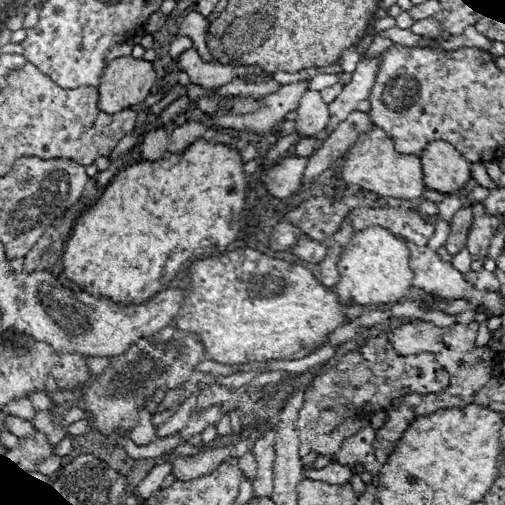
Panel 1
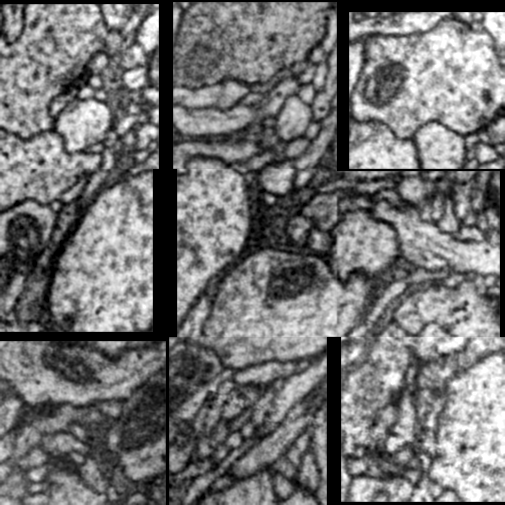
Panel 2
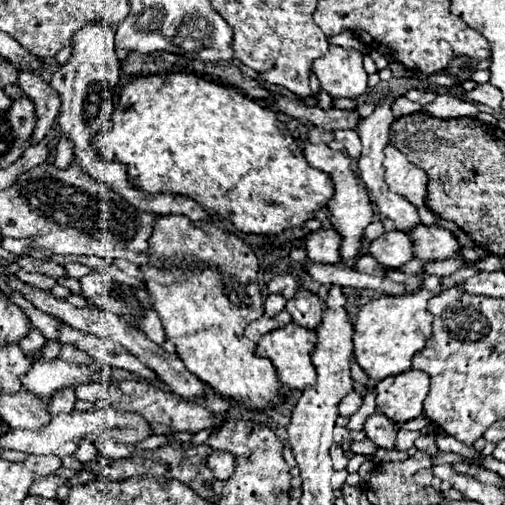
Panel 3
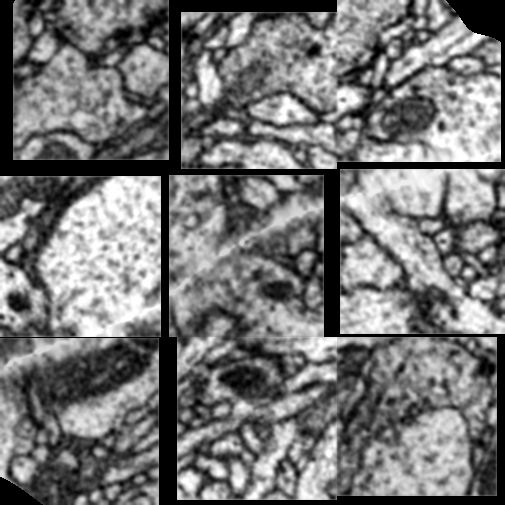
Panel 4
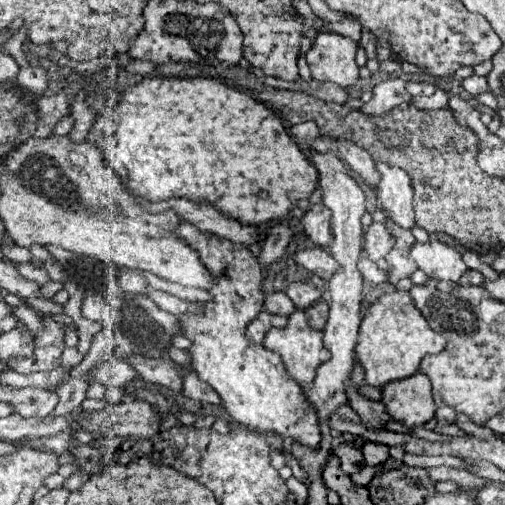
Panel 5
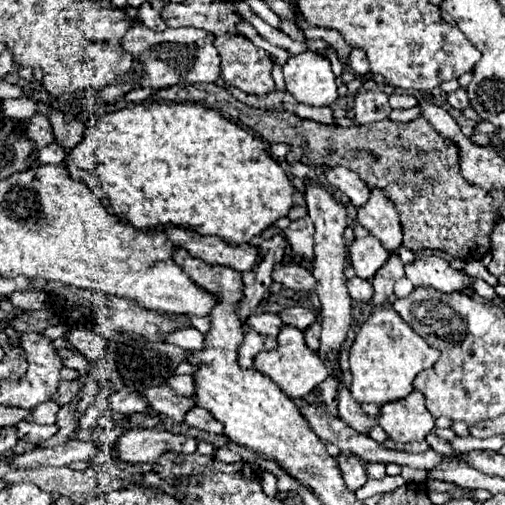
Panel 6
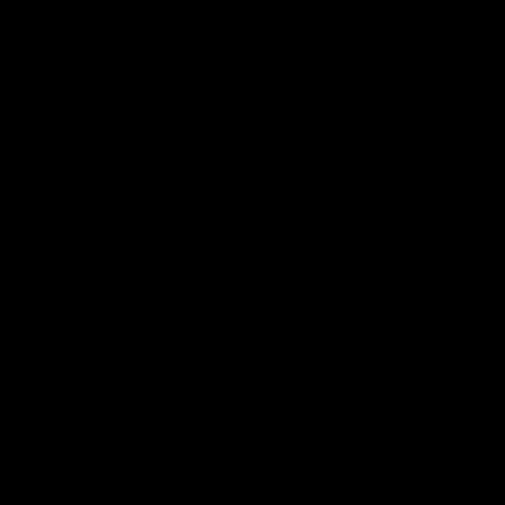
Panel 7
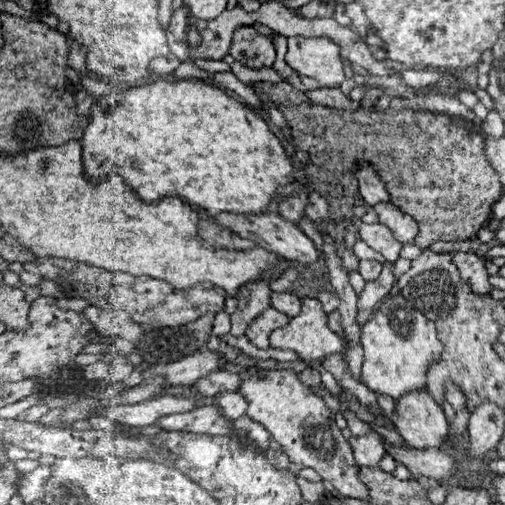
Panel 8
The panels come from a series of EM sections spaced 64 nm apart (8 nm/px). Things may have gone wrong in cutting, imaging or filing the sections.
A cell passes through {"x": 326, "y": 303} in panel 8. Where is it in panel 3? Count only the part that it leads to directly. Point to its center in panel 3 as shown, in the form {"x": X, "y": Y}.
{"x": 282, "y": 284}

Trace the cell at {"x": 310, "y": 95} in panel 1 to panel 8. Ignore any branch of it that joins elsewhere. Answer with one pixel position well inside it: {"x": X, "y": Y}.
{"x": 379, "y": 238}

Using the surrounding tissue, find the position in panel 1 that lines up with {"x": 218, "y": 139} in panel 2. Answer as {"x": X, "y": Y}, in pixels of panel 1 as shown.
{"x": 231, "y": 125}

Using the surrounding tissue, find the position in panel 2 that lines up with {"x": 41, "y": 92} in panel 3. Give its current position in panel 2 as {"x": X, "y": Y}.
{"x": 34, "y": 413}

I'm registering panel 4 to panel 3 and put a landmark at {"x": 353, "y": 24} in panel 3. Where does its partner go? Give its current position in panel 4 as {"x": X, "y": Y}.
{"x": 114, "y": 32}

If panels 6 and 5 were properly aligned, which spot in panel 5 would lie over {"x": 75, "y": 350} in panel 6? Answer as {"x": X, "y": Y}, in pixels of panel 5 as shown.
{"x": 83, "y": 319}

